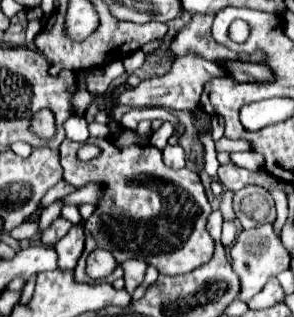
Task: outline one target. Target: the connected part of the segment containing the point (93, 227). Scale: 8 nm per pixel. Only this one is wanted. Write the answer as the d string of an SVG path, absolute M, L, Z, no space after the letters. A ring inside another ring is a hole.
M91 137L87 143L97 145L101 149L101 155L97 157L97 161L81 161L77 159L77 143L71 139L65 139L61 143L61 165L65 169L63 179L69 181L75 187L83 187L87 183L101 183L105 185L105 197L101 203L97 203L95 213L85 221L85 233L87 233L87 241L85 241L85 251L75 267L75 279L81 283L113 283L115 279L123 277L123 269L121 263L127 259L141 259L147 265L155 265L159 269L159 273L163 275L179 275L179 273L189 273L193 269L197 269L199 265L203 265L205 261L209 261L213 257L215 251L215 241L211 239L211 235L205 229L207 217L211 213L211 205L207 201L205 189L201 185L201 179L197 173L193 173L191 169L171 169L163 163L161 159L161 151L153 145L145 145L145 147L125 147L125 149L117 149L109 139L95 139ZM95 249L107 249L109 253L113 253L115 261L119 263L119 267L103 277L103 279L91 279L85 273L85 259L91 251Z

